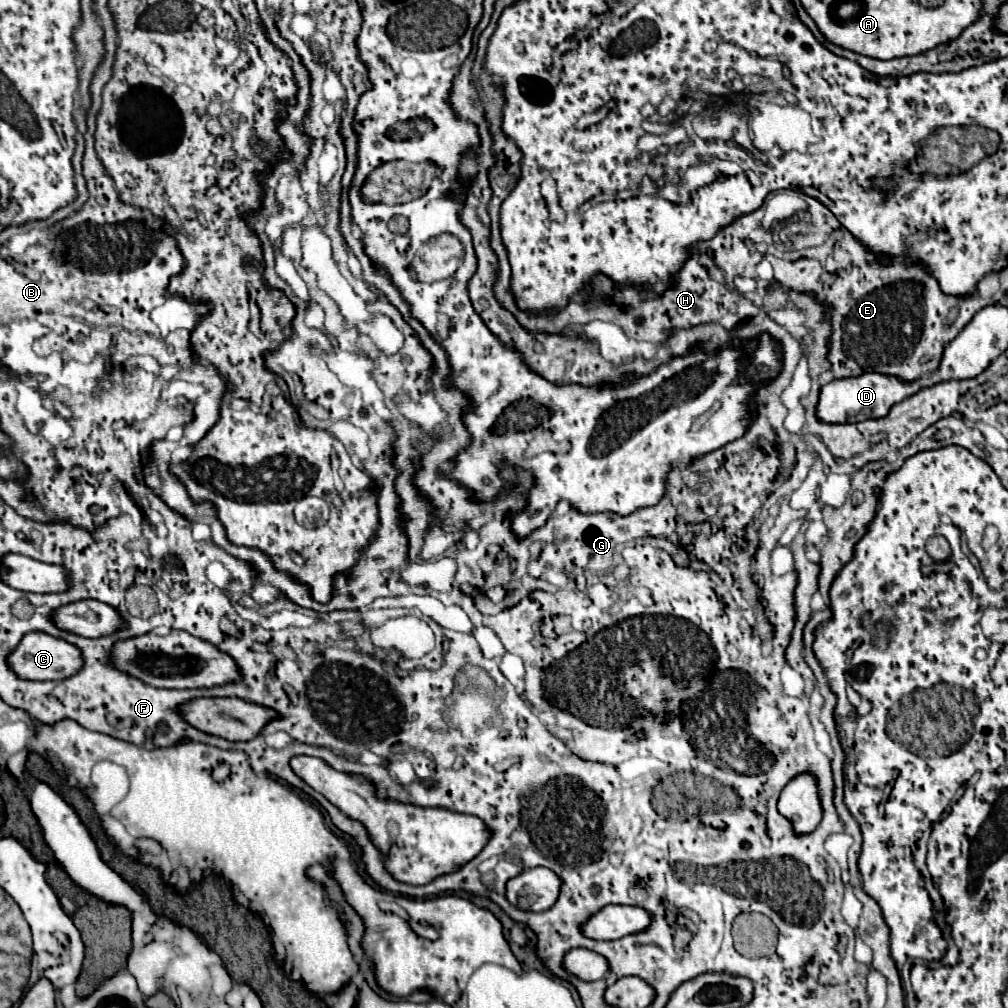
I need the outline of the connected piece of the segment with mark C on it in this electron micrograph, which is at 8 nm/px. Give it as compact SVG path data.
M44 632L26 634L20 646L12 652L12 658L8 658L8 662L12 662L12 670L16 670L20 678L28 680L64 680L78 674L84 666L82 650L78 646Z

